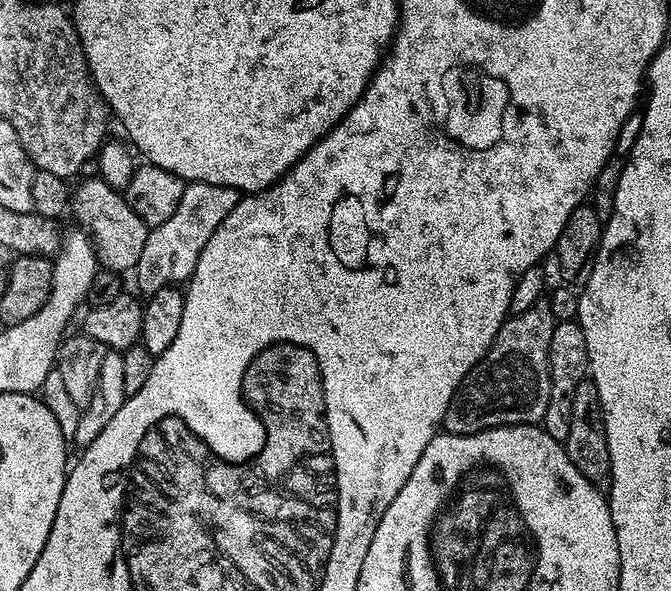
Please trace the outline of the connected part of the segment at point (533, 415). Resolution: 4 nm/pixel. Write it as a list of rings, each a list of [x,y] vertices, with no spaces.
[[[544,302],[517,316],[509,315],[492,348],[458,386],[444,415],[443,431],[465,436],[502,424],[539,425],[546,414],[546,402],[550,402],[548,347],[557,323]]]

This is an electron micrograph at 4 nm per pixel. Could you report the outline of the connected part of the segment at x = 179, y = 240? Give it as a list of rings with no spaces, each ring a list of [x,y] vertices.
[[[185,183],[178,210],[174,210],[174,214],[170,214],[166,222],[155,225],[149,231],[146,246],[142,246],[142,258],[138,258],[136,263],[136,284],[144,291],[145,297],[153,296],[163,288],[171,288],[191,280],[198,258],[202,250],[206,250],[206,242],[210,242],[214,230],[222,226],[222,218],[226,218],[226,214],[230,214],[230,210],[238,206],[241,198],[242,193],[230,186]]]

